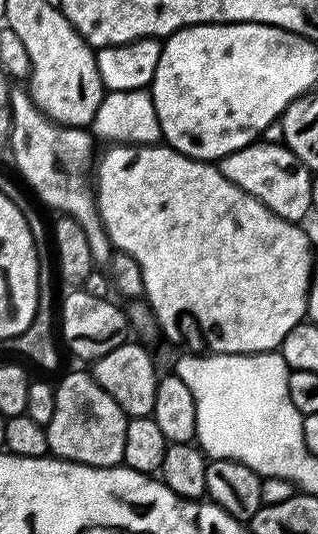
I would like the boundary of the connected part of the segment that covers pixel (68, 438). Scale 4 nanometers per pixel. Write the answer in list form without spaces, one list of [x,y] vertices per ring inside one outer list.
[[[86,370],[71,371],[60,383],[54,384],[55,402],[53,408],[53,421],[47,423],[47,450],[54,458],[68,459],[81,465],[93,465],[94,467],[118,467],[123,462],[125,453],[125,429],[127,428],[128,415],[97,385],[95,378]]]

